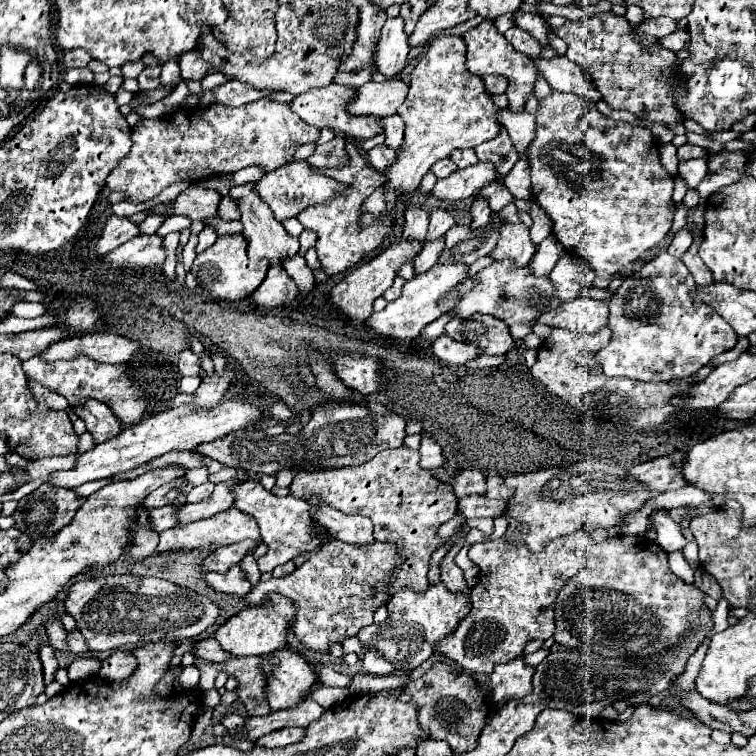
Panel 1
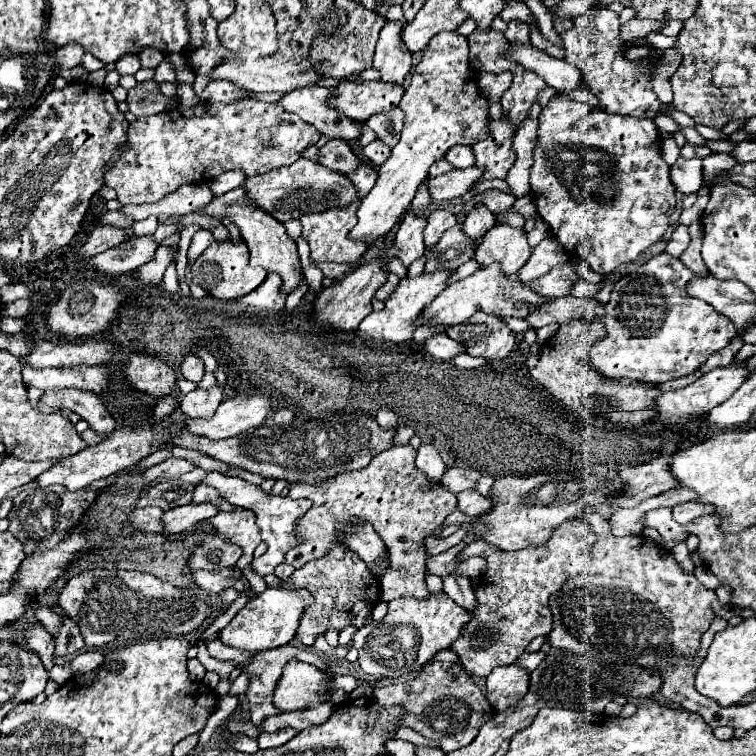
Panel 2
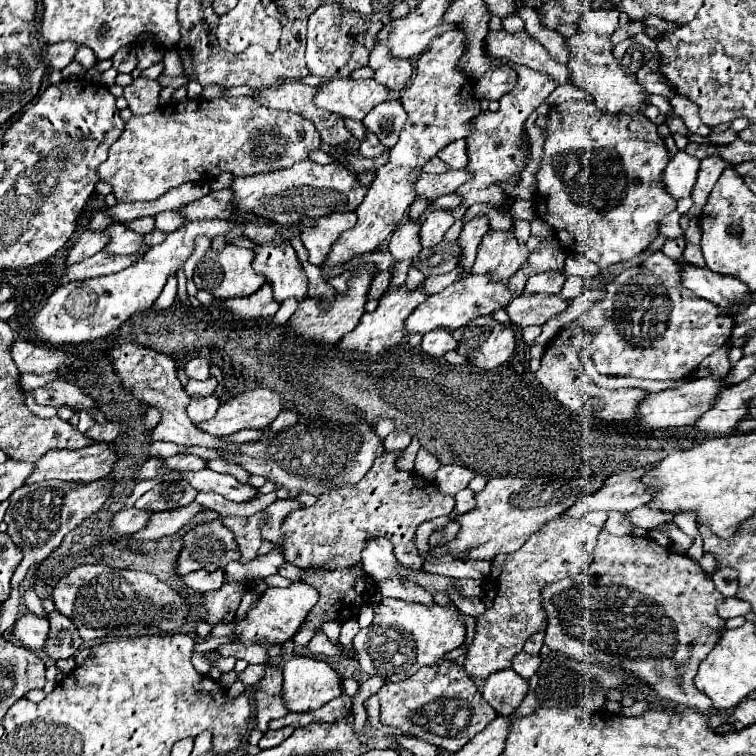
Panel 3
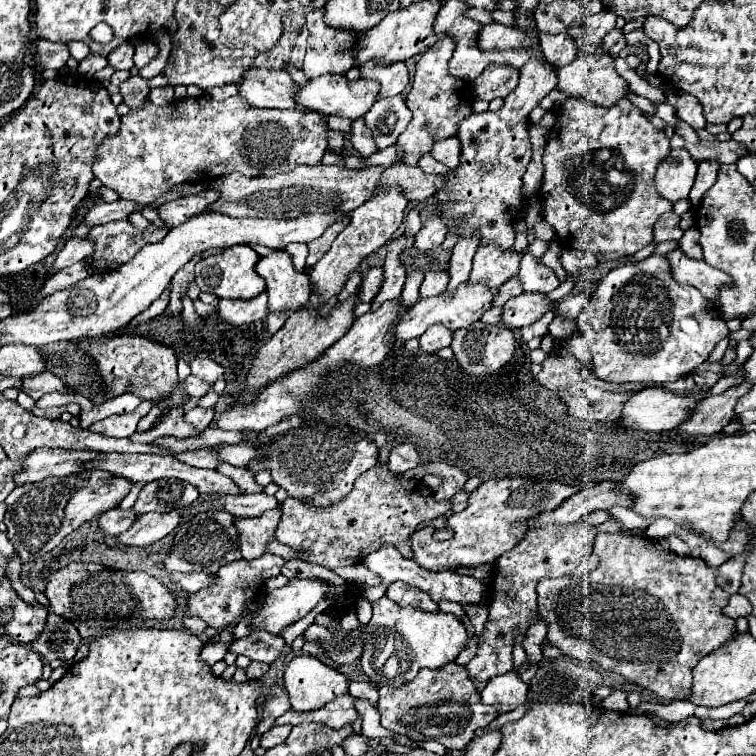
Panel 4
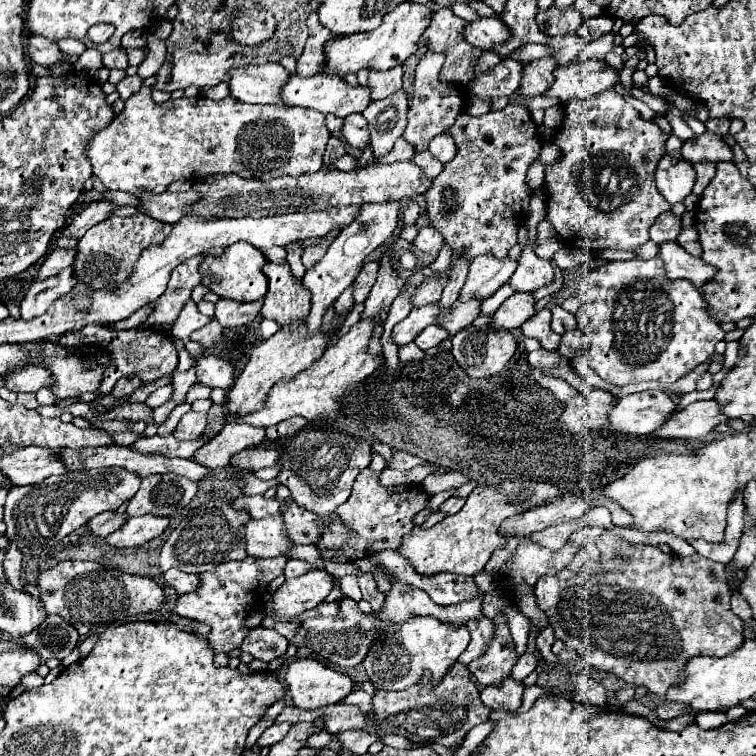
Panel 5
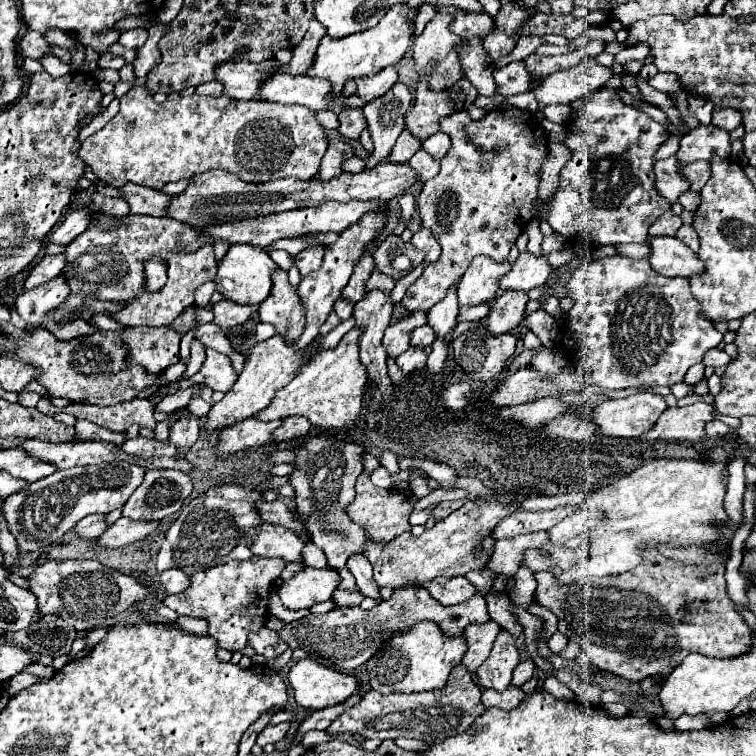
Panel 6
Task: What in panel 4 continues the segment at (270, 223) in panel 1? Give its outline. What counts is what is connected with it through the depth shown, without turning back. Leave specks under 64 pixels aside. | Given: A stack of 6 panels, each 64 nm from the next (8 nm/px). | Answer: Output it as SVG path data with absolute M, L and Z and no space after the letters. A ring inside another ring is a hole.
M204 190L202 194L190 194L190 198L176 198L174 202L166 202L166 206L158 206L156 212L168 226L180 226L184 220L204 212L206 206L216 198L216 190ZM274 252L272 256L262 258L256 264L256 272L266 280L268 310L272 314L290 314L294 310L300 310L302 306L310 306L310 292L312 292L312 288L310 288L308 276L294 270L288 252Z

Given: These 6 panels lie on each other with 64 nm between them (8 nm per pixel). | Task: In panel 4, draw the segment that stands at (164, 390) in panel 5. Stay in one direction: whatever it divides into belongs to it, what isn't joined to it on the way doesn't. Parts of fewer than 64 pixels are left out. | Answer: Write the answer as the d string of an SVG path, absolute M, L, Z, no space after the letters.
M142 401L132 412L120 414L120 416L108 416L104 420L98 420L90 426L90 430L114 436L114 438L128 438L132 432L136 432L136 424L144 417L157 402Z

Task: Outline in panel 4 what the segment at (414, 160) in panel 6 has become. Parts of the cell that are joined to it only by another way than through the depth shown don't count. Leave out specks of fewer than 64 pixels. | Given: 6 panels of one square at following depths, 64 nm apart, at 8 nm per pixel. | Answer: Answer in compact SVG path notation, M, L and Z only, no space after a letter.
M424 154L420 160L418 160L418 166L426 172L426 174L446 174L450 168L444 166L442 162L434 160L432 154Z

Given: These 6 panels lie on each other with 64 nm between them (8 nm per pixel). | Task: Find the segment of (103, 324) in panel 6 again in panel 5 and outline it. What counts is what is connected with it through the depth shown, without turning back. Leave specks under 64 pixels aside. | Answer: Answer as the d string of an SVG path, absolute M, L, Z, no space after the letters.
M146 306L146 308L142 308L142 310L136 310L128 320L122 320L122 322L116 322L114 326L108 326L110 330L126 330L126 328L134 328L134 326L140 326L144 320L146 320L146 316L152 312L152 306Z

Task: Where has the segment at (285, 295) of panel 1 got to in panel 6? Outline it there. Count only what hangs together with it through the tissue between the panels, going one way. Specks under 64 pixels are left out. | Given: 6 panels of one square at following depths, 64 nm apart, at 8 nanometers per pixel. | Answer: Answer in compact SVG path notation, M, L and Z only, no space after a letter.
M222 300L212 306L212 312L214 312L212 322L216 326L220 326L222 330L228 330L236 324L244 324L248 320L248 316L252 314L252 306L242 306L232 300Z

